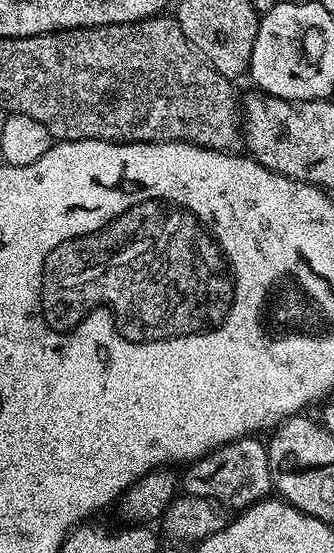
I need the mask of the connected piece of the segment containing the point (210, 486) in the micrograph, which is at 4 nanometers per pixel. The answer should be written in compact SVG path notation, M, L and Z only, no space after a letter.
M248 437L216 447L210 455L203 455L186 468L181 475L181 487L193 497L210 499L224 509L246 509L272 494L267 443L259 437Z

